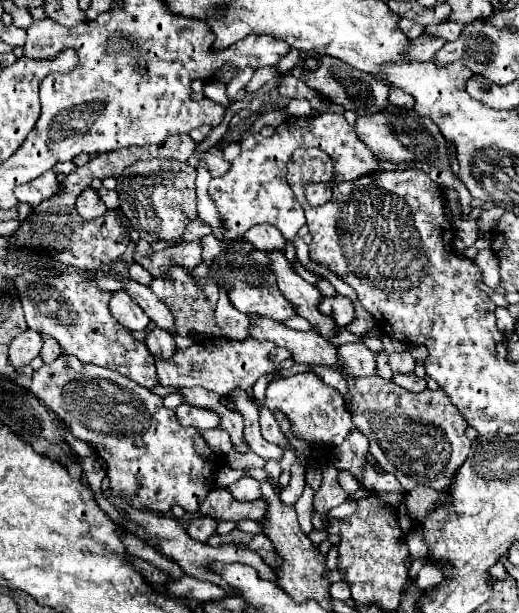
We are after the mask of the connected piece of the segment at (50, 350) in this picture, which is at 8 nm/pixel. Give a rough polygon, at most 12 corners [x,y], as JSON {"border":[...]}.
{"border":[[42,336],[40,356],[44,362],[56,360],[62,354],[60,344],[52,336]]}

